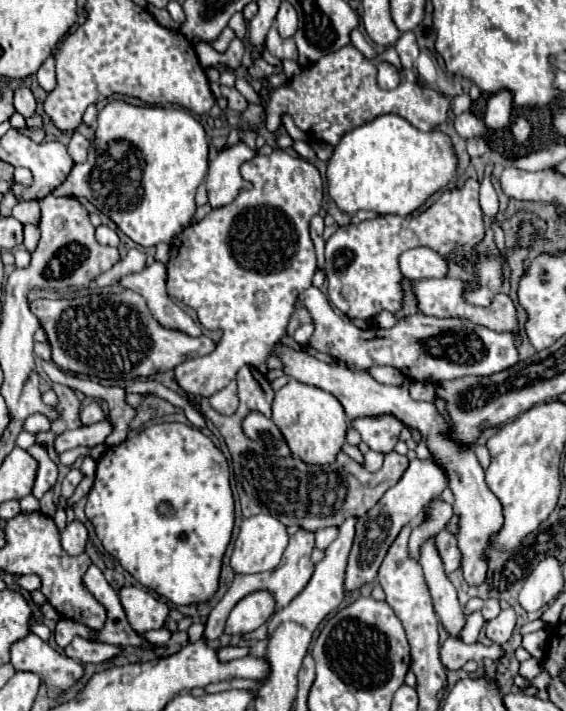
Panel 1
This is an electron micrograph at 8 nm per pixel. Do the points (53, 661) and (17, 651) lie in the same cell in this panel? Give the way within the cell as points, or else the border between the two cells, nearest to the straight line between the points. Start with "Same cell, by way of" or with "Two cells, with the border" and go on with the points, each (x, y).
Same cell, by way of (34, 655)

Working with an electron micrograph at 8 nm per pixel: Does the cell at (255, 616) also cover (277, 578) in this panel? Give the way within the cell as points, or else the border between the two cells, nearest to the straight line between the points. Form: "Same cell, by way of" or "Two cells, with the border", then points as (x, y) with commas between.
Two cells, with the border (224, 633), (230, 611), (248, 593), (255, 593), (261, 590), (272, 593), (276, 600), (277, 610)

